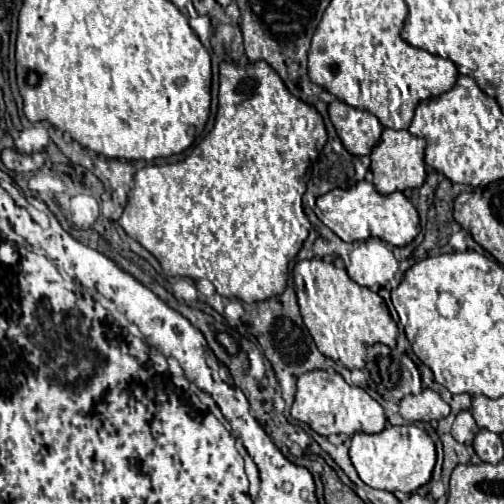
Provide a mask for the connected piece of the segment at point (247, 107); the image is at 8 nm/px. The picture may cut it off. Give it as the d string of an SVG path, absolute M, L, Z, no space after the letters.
M256 61L256 63L248 63L244 69L240 69L236 63L222 63L220 65L218 113L216 113L214 129L200 141L200 145L196 145L192 149L192 153L184 161L172 163L172 165L144 167L144 169L136 171L134 189L130 193L128 205L122 213L122 217L118 219L118 223L132 239L136 239L142 247L146 247L158 259L158 263L162 265L162 271L166 275L190 277L194 281L208 279L214 285L218 295L236 297L244 303L256 303L256 301L276 297L286 289L288 261L292 257L296 257L296 253L300 251L302 243L306 241L306 237L310 233L310 221L306 219L306 215L302 211L302 195L306 191L306 171L308 171L310 163L318 157L318 147L324 147L324 143L326 143L326 127L324 127L324 121L318 115L318 111L312 105L306 105L304 101L290 95L286 85L282 83L280 75L268 63Z

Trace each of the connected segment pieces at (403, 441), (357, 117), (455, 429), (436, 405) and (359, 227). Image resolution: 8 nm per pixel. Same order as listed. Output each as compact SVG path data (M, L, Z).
M388 425L384 431L376 435L356 433L350 445L350 459L358 471L358 477L372 489L384 491L402 491L414 493L418 487L426 485L432 477L432 469L436 463L436 447L430 435L416 425L392 427Z
M332 101L328 105L328 115L348 153L358 157L370 155L384 129L372 113L354 109L342 101Z
M460 411L452 423L452 437L460 443L472 443L474 435L478 433L478 425L474 421L474 417L470 415L470 411Z
M422 389L418 395L406 395L400 401L400 415L408 421L432 421L448 417L450 405L432 389Z
M358 181L350 189L332 189L330 193L318 197L314 212L342 241L362 241L368 237L378 237L390 245L404 247L412 243L420 233L418 211L410 203L410 199L400 191L382 195L368 181Z

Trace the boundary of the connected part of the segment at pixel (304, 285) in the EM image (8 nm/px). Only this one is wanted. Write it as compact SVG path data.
M322 259L298 261L294 267L294 284L300 313L308 327L316 347L330 359L338 359L346 369L364 369L360 357L366 345L384 343L390 349L396 347L398 327L390 317L384 299L368 287L356 285L346 269L334 267L334 263Z

